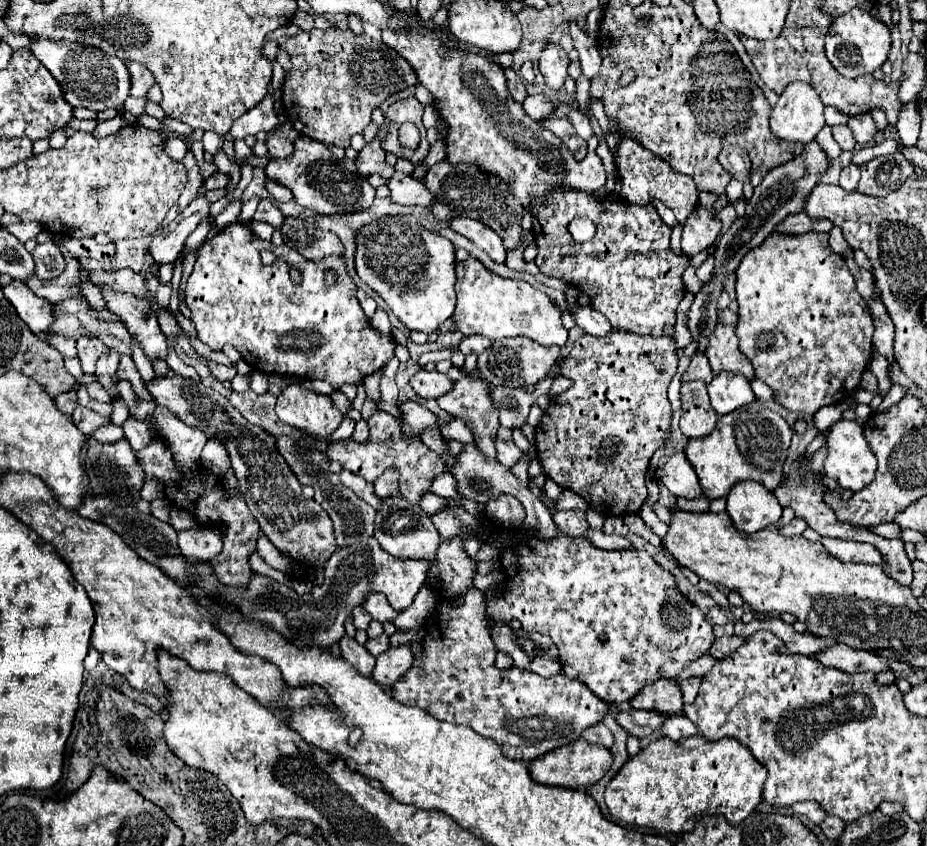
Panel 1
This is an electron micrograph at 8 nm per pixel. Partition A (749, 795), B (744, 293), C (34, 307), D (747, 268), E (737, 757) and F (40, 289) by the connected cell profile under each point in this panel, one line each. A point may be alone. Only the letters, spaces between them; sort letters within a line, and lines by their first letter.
A E
B D
C
F

